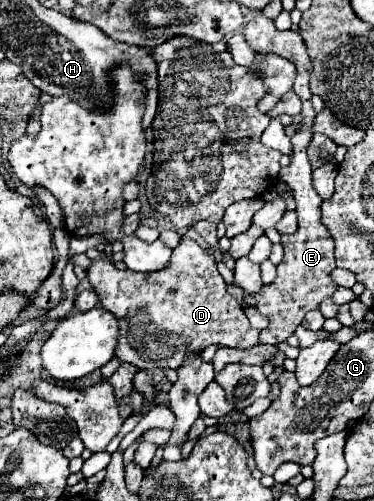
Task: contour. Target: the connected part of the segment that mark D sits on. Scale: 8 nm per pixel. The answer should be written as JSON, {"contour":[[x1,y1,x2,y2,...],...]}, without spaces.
{"contour":[[182,238,172,252,170,266,160,272,134,272,118,270,108,260,94,260,88,268,88,280,96,294,100,296,102,308,110,310,118,320,118,344,116,356,122,362,134,364,138,370,150,368,178,368,188,354,198,354,210,344,228,346,228,348,250,348,258,344,260,330,248,324,248,318,242,306,226,292,226,282,216,270,216,260,200,248,194,240]]}

